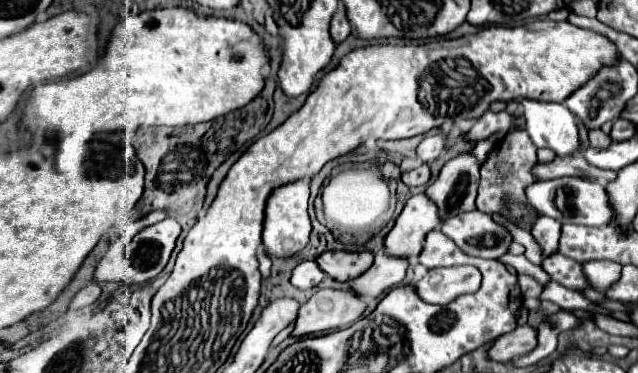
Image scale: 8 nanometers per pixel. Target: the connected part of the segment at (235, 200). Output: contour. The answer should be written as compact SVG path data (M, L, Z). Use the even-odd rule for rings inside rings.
M538 20L516 28L502 28L502 26L486 28L480 30L478 34L464 36L458 40L430 38L428 42L412 42L406 46L376 44L346 54L338 64L338 68L334 68L322 78L318 88L306 98L300 110L296 110L282 126L258 138L230 168L206 216L188 232L184 240L184 248L176 258L170 278L154 294L150 328L134 352L146 352L144 346L148 346L148 338L156 334L156 326L160 326L160 314L164 306L168 302L174 302L178 296L184 296L184 292L190 290L196 282L200 282L200 278L244 278L244 318L240 318L240 326L248 324L260 296L262 276L258 270L256 252L262 246L264 208L268 196L276 188L318 174L328 160L334 160L358 148L368 138L376 138L376 140L410 138L416 134L424 134L432 128L446 126L452 120L458 126L460 122L468 122L484 114L484 110L488 110L488 106L494 100L510 102L520 98L540 98L546 102L564 102L572 92L582 88L602 68L614 66L618 60L620 54L616 44L610 42L604 34L578 28L570 22L552 22L552 20Z

